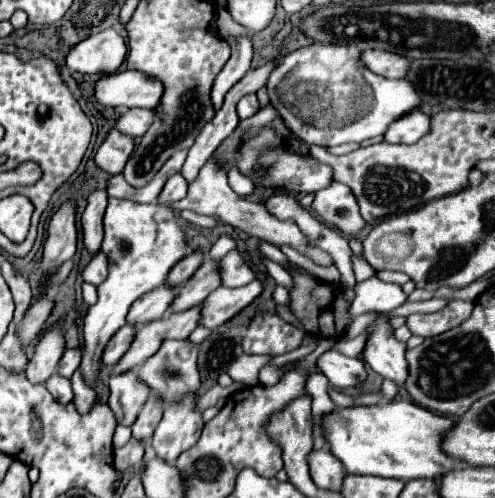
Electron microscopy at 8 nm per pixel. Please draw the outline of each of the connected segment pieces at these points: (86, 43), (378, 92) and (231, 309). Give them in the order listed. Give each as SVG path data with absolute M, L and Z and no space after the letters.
M102 30L78 42L66 56L66 66L82 74L114 74L122 64L128 48L124 38L114 30Z
M310 44L286 54L266 82L270 104L288 130L316 146L338 146L382 136L390 122L420 104L416 90L404 80L388 80L372 74L346 46Z
M254 280L248 286L242 288L216 288L206 300L204 300L204 314L200 324L206 328L218 328L232 320L238 312L242 312L246 306L250 306L260 294L262 294L262 282Z

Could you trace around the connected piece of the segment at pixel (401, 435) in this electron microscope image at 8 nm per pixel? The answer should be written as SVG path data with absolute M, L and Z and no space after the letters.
M392 400L374 406L334 408L320 420L328 452L334 454L344 464L348 474L396 480L416 478L436 480L442 474L454 470L458 462L448 458L440 450L442 434L452 424L454 424L452 418L434 414L410 400Z

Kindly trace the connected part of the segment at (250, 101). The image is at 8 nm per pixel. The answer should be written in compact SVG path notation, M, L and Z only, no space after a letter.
M248 94L248 96L244 96L244 98L236 104L236 112L238 112L238 118L240 118L240 120L250 118L252 114L256 114L256 112L258 112L256 94Z

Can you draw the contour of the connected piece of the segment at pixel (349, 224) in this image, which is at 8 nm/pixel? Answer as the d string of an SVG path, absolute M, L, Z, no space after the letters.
M330 182L326 188L318 190L310 210L322 222L338 228L348 238L358 236L366 226L358 212L358 204L352 190L348 190L348 186L340 182Z

